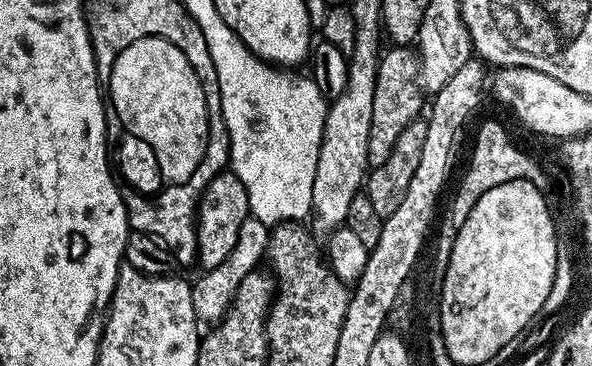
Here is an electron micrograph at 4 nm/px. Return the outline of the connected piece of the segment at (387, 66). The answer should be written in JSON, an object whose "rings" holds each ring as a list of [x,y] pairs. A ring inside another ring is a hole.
{"rings":[[[391,46],[388,49],[379,57],[377,86],[373,90],[373,126],[369,126],[367,151],[367,162],[371,168],[381,166],[381,162],[393,154],[393,144],[400,137],[401,130],[405,130],[409,122],[420,119],[425,108],[425,93],[419,82],[418,51],[411,46]]]}

